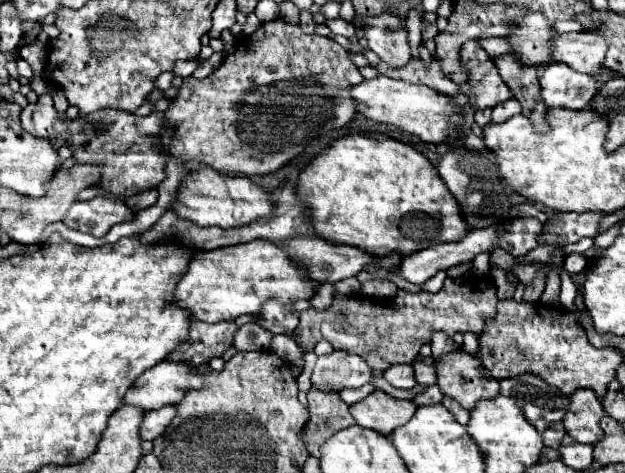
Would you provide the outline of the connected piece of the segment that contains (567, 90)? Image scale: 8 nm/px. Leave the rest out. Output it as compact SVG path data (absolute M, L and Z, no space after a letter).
M549 63L539 77L541 99L547 107L563 107L579 111L587 107L597 91L593 75L577 73L565 63Z

